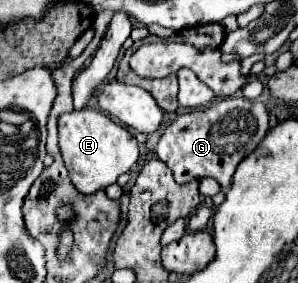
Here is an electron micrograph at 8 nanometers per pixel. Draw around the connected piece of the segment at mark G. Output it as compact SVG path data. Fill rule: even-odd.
M245 97L213 99L207 107L181 111L181 115L167 125L157 143L157 157L169 165L177 183L213 177L227 189L237 165L257 149L267 131L269 115L261 101L249 101Z

